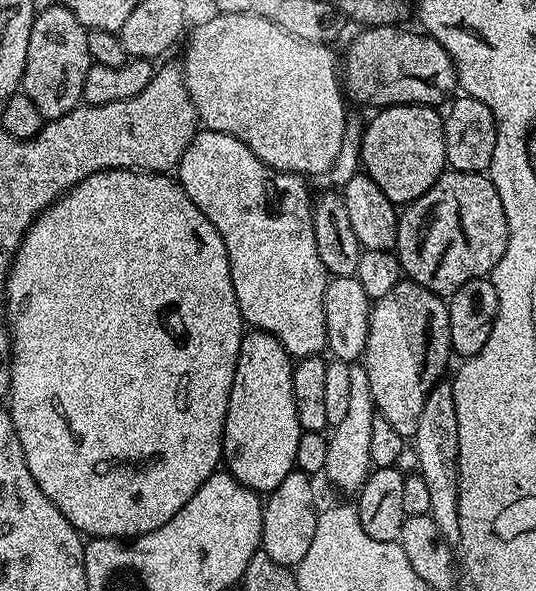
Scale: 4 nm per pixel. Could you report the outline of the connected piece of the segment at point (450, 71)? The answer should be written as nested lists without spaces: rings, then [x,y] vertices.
[[[377,25],[375,27],[364,27],[359,37],[352,42],[347,48],[347,57],[344,55],[341,60],[341,83],[345,89],[346,95],[350,97],[352,101],[356,100],[359,104],[372,104],[372,109],[378,110],[380,108],[391,108],[394,104],[426,104],[428,106],[439,106],[439,103],[450,101],[453,93],[457,88],[457,75],[455,72],[455,63],[453,58],[445,50],[445,46],[441,46],[441,42],[437,42],[433,37],[427,35],[422,30],[416,30],[416,32],[410,32],[407,26],[391,25]]]

